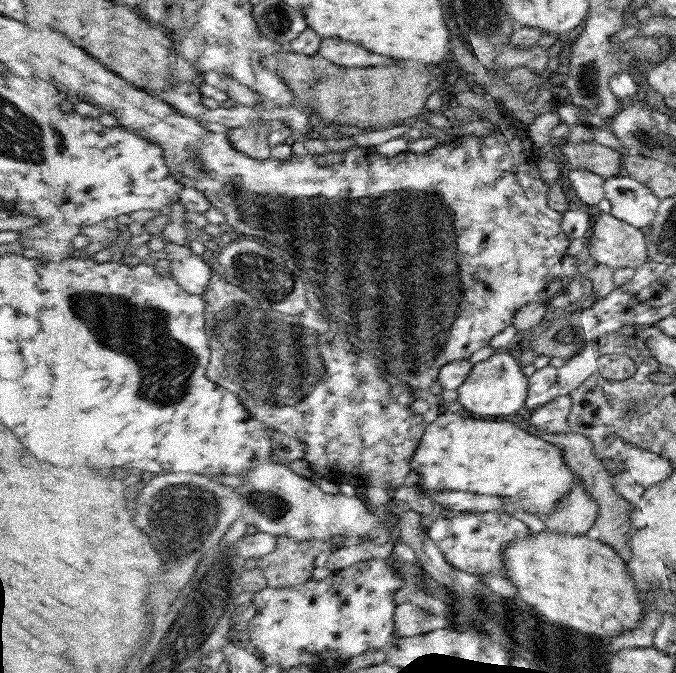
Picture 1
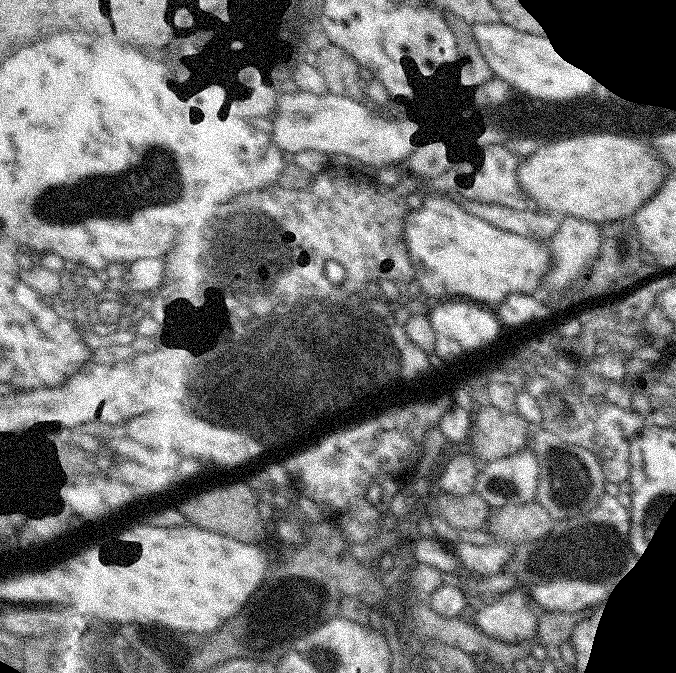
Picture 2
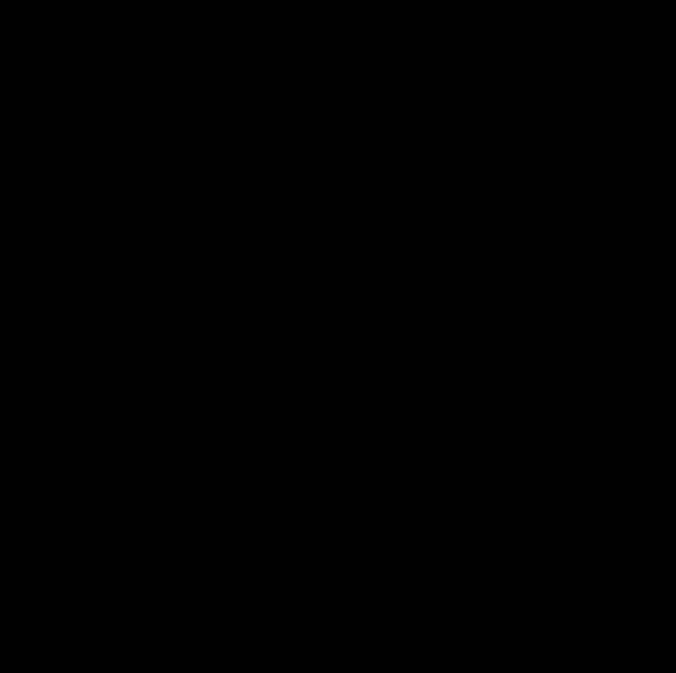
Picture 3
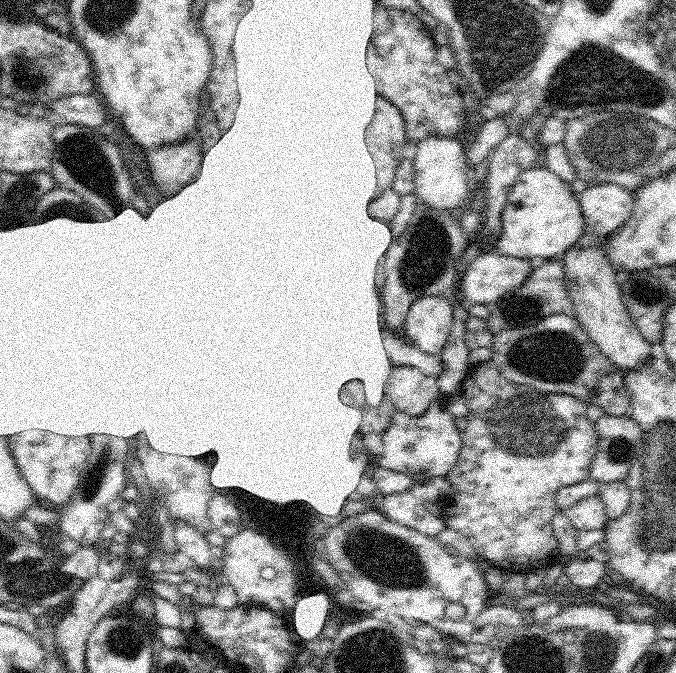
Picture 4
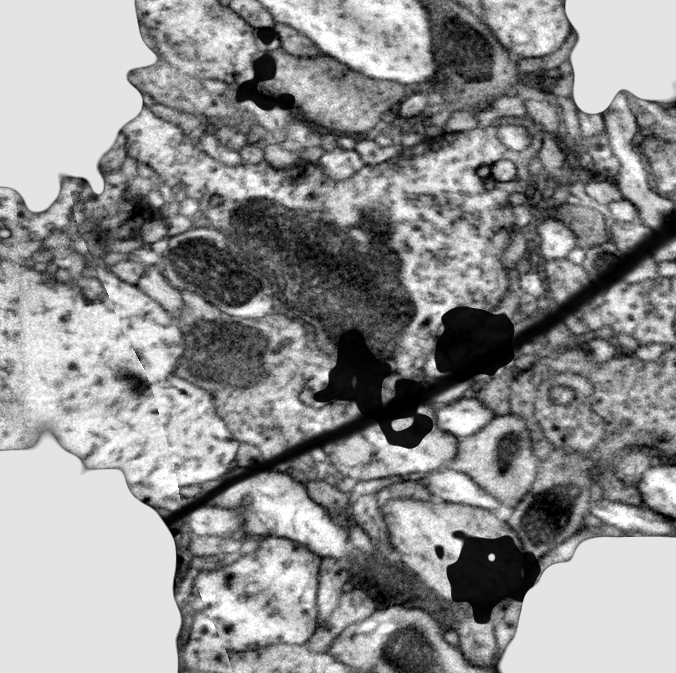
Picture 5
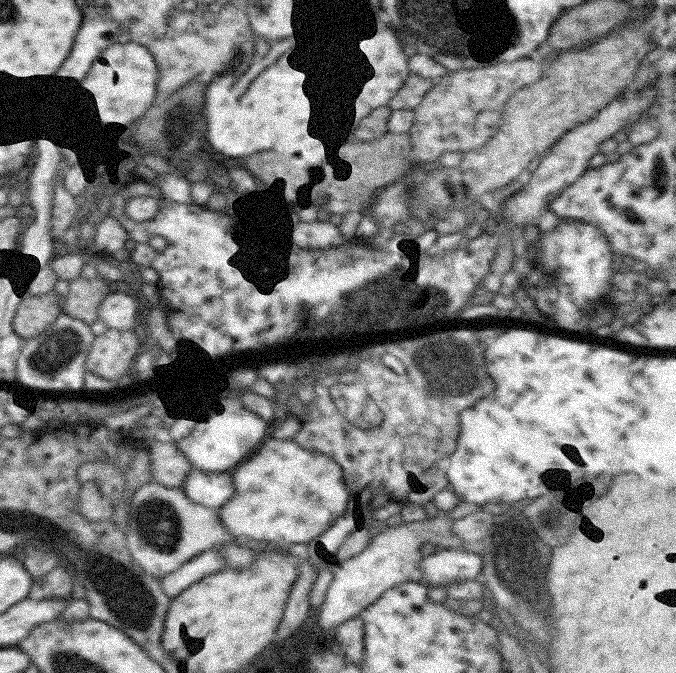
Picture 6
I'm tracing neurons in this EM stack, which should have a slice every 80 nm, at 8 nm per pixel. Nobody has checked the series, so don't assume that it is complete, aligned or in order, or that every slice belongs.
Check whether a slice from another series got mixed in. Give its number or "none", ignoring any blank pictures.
4

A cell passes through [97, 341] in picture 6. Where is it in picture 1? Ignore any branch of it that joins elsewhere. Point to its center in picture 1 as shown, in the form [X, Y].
[622, 246]

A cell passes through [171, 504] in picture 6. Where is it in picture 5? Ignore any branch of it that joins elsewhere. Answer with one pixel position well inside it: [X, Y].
[502, 460]

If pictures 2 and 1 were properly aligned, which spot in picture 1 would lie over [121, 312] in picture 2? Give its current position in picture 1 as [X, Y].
[187, 236]

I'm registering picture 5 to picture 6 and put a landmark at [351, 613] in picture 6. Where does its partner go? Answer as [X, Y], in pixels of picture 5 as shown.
[330, 556]

